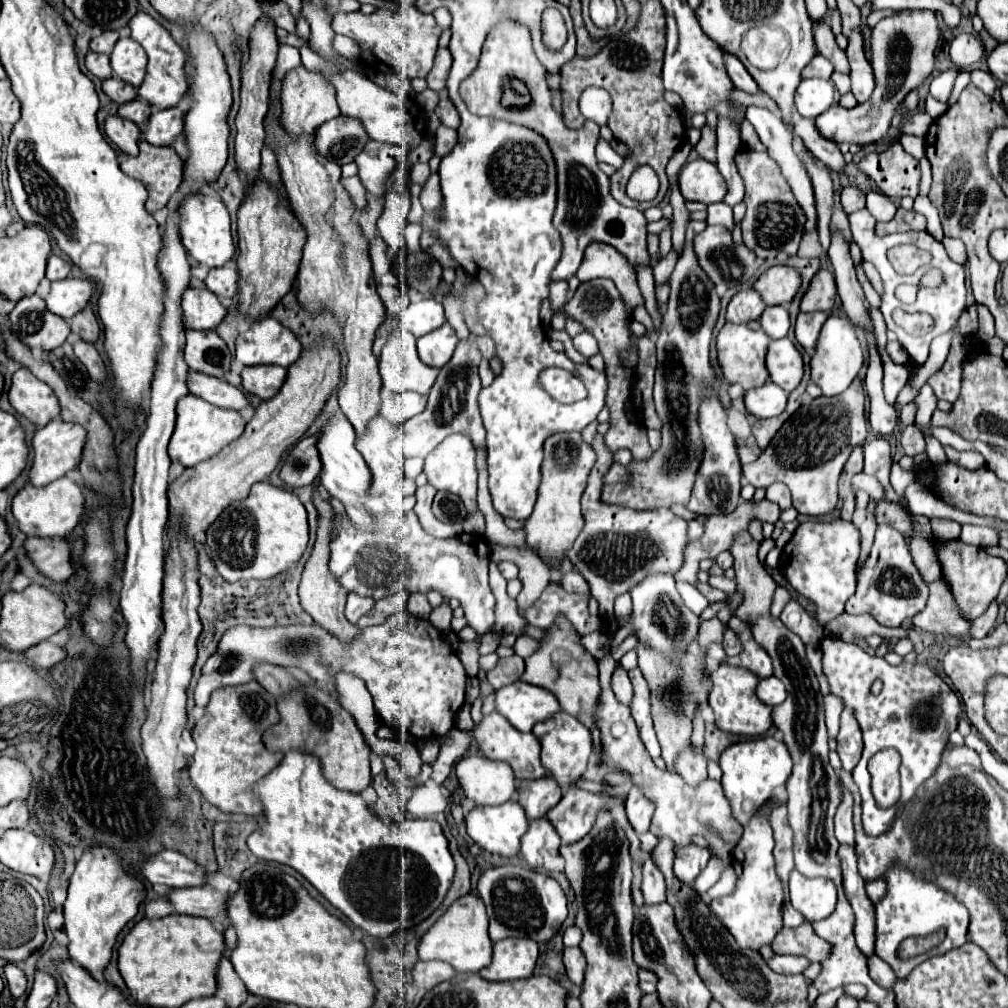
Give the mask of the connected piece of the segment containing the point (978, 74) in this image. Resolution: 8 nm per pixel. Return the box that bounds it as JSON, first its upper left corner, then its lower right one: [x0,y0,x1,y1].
[971,69,997,95]

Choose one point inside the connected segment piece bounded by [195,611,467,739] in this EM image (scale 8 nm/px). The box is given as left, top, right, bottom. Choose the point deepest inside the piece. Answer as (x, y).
(416, 685)

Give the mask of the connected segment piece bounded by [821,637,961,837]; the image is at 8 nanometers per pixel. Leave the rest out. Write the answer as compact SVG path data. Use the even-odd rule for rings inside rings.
M823 637L821 651L823 673L827 677L829 691L841 697L845 707L853 709L855 719L859 721L859 727L863 731L863 757L859 765L853 769L853 779L859 785L863 797L865 833L877 837L893 825L895 813L889 815L889 809L881 809L875 805L875 799L871 795L867 761L877 751L887 747L893 747L901 753L901 799L897 803L897 811L901 811L905 803L911 801L915 791L925 783L925 779L929 779L935 773L941 761L941 753L949 741L949 733L957 729L961 703L957 695L951 691L951 687L923 663L909 665L903 661L901 665L893 667L885 659L869 655L857 645L845 643L835 637ZM875 679L883 683L879 695L871 693L871 685ZM891 715L895 715L895 719L891 719Z

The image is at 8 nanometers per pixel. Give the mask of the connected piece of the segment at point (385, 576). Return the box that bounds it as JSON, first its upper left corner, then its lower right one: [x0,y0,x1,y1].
[329,511,495,635]

